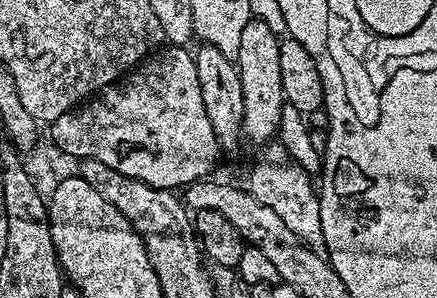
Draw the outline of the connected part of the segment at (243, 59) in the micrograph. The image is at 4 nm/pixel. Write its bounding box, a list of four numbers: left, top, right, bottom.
[237,17,285,144]

